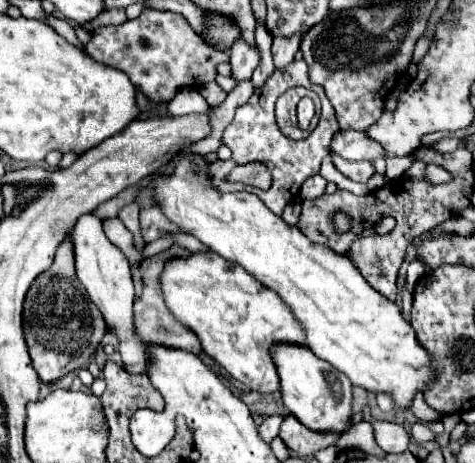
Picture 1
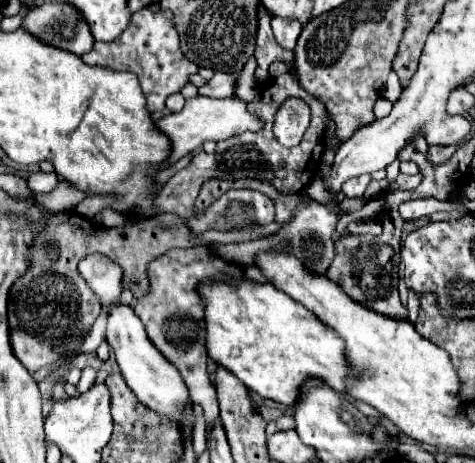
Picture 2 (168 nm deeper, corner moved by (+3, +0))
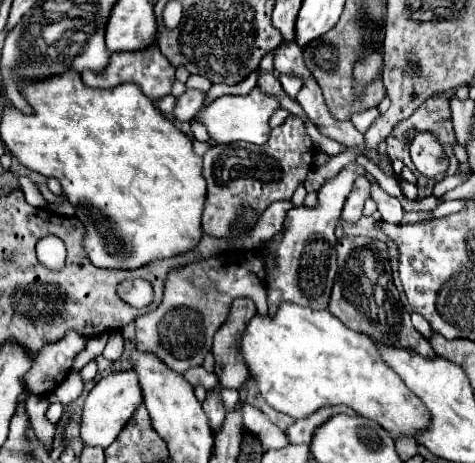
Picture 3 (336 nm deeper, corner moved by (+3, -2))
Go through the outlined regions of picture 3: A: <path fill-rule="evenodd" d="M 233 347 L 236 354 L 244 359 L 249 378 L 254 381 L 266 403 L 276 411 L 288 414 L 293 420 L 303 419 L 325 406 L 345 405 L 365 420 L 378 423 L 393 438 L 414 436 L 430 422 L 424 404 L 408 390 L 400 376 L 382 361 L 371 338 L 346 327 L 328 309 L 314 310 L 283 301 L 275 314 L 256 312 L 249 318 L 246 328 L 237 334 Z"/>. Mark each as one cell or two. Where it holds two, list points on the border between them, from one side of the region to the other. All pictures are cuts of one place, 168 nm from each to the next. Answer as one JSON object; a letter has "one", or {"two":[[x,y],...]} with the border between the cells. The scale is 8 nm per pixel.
{"A":"one"}

